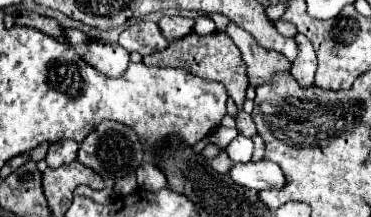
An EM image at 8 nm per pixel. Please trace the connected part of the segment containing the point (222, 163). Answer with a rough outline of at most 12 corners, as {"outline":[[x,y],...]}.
{"outline":[[225,150],[211,162],[219,174],[227,174],[233,162]]}

